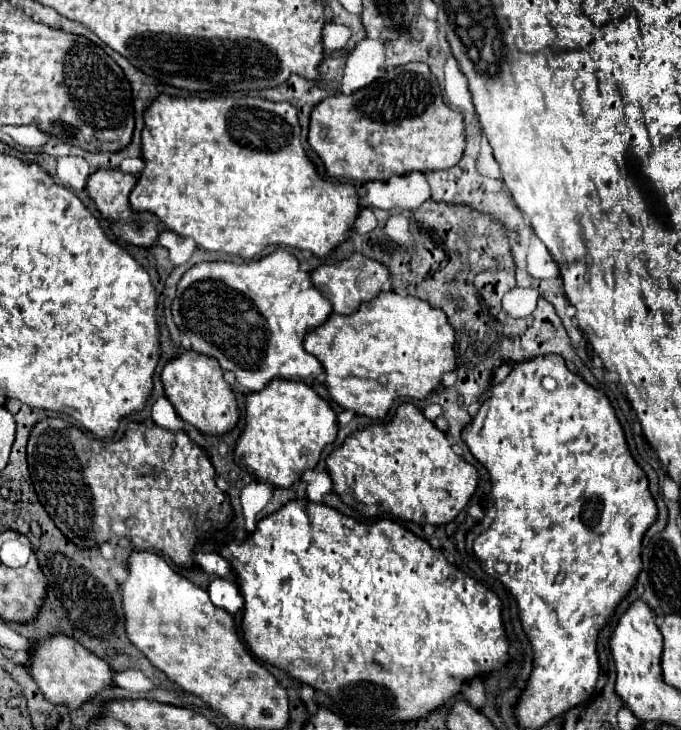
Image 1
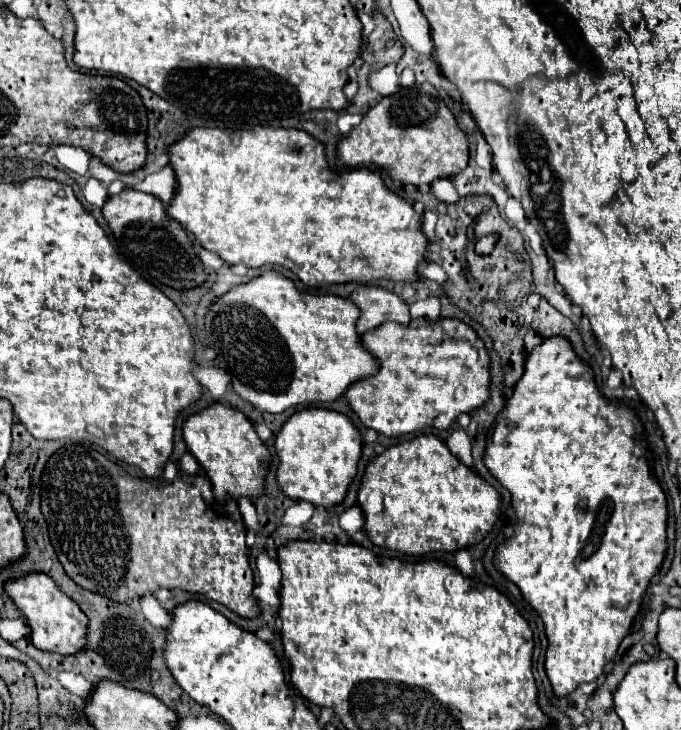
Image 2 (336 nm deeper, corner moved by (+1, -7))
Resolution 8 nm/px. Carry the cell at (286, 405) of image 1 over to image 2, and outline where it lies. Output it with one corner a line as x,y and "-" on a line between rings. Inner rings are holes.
305,408
293,414
275,436
275,452
279,456
277,480
281,490
289,498
311,502
317,508
341,504
357,476
361,446
361,432
345,414
325,408

